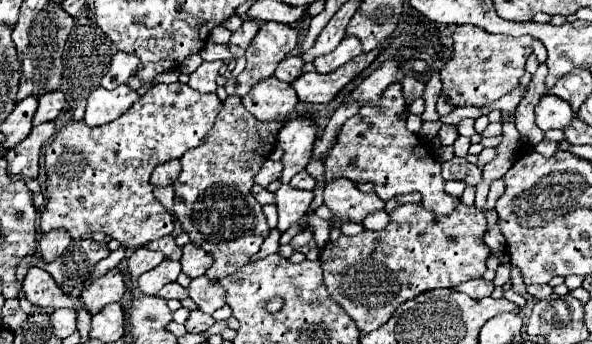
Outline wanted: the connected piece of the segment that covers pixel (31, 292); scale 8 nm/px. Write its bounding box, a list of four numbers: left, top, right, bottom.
[23,266,81,308]

